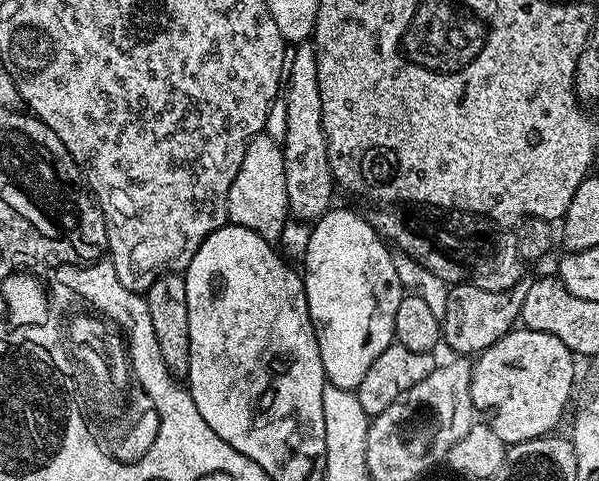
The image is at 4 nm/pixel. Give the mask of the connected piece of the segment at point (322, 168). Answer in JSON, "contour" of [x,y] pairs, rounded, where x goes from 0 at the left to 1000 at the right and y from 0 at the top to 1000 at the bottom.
{"contour":[[[521,85],[494,89],[479,129],[479,185],[474,189],[479,216],[477,283],[469,304],[476,335],[477,399],[482,435],[497,455],[528,457],[551,435],[559,397],[556,360],[546,324],[546,291],[539,274],[539,208],[533,208],[533,141],[529,98]]]}

